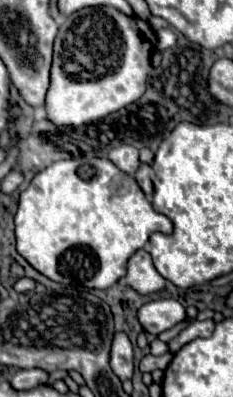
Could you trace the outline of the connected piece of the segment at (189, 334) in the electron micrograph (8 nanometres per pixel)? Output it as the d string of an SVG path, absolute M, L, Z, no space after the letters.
M195 320L189 328L185 328L177 338L173 338L169 342L169 348L171 352L177 352L179 348L183 348L187 342L195 340L195 338L209 338L213 334L213 328L215 328L215 322L213 320Z

